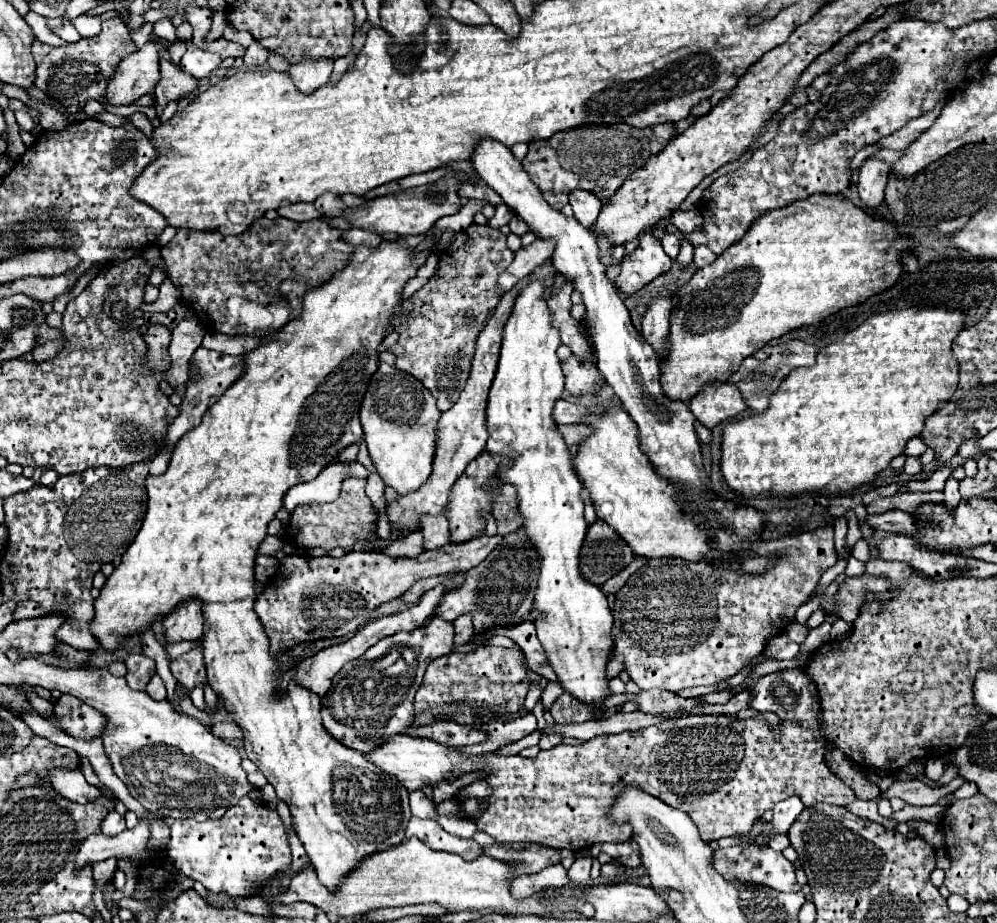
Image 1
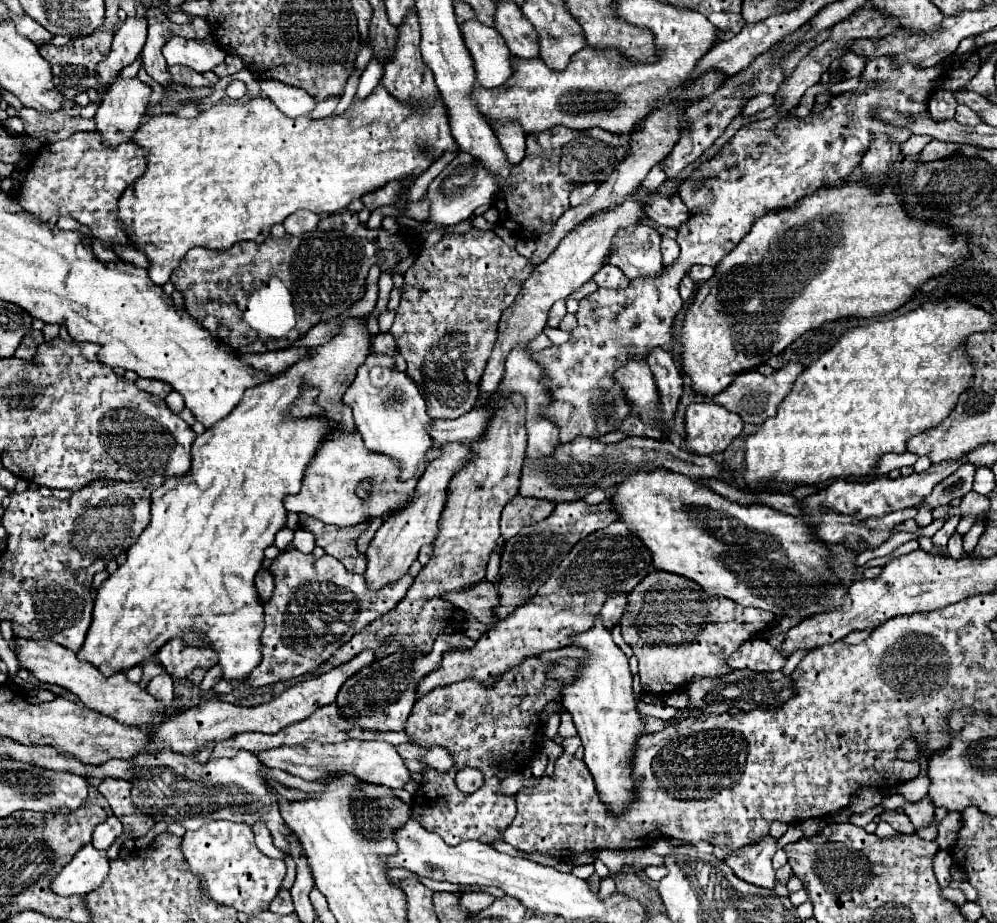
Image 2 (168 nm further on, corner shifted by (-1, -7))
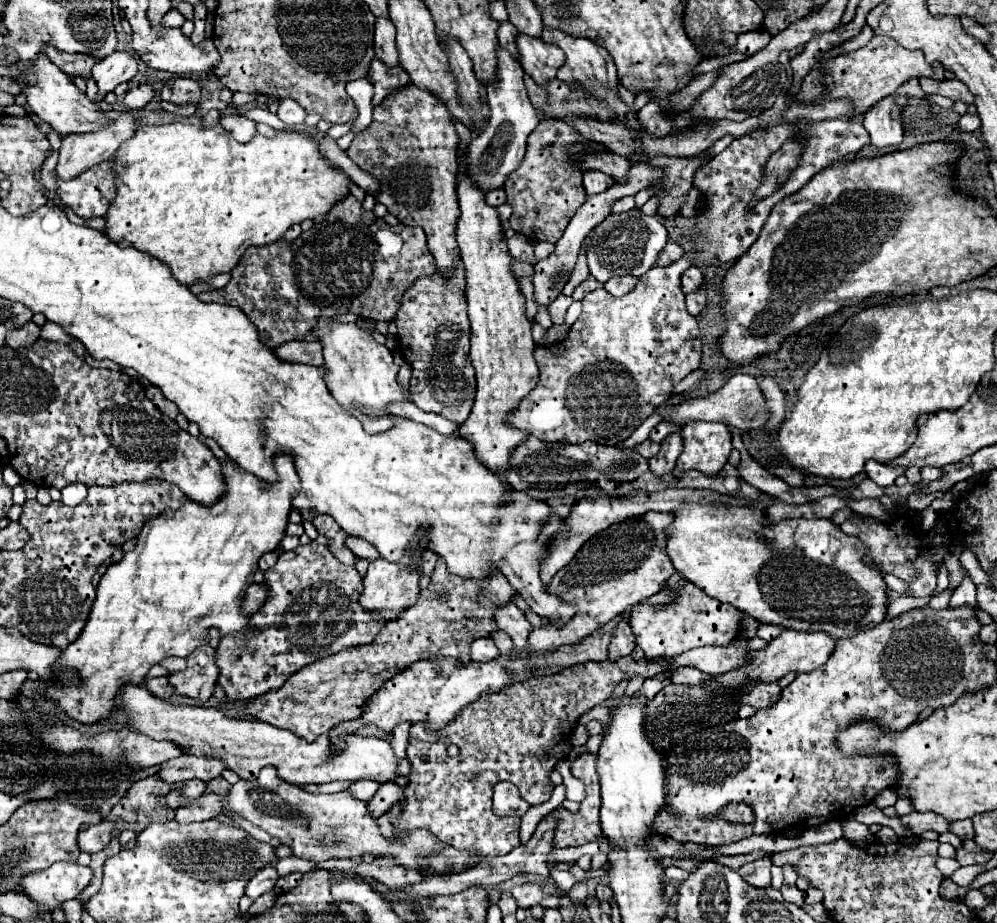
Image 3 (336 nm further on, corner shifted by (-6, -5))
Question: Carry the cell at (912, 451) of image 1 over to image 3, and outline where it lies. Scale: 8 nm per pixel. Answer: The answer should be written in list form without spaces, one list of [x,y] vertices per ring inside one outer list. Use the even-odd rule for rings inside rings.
[[[869,460],[867,462],[867,468],[865,468],[865,474],[879,486],[891,486],[895,484],[897,476],[901,476],[905,470],[903,468],[891,468],[891,466],[885,466],[881,462],[875,462],[875,460]]]

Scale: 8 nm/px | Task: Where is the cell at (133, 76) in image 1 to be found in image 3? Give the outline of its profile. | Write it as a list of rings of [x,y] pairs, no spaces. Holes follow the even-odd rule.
[[[119,112],[119,118],[113,120],[111,124],[101,126],[97,132],[89,132],[89,134],[71,134],[63,138],[61,150],[59,150],[59,162],[57,162],[57,178],[61,180],[73,180],[75,176],[83,174],[87,168],[91,168],[93,164],[101,164],[103,160],[109,160],[121,146],[121,142],[129,140],[137,130],[137,120],[131,116],[131,112]]]

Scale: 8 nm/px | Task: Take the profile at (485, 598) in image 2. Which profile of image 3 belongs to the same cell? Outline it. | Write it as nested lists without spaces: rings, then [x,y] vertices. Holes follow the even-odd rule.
[[[511,602],[507,606],[501,606],[495,614],[495,622],[497,626],[507,632],[517,648],[523,648],[523,644],[527,644],[527,636],[531,632],[531,622],[525,618],[525,614]]]

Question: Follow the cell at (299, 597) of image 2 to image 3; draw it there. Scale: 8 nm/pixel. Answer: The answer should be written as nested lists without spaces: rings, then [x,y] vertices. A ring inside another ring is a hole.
[[[315,540],[305,546],[297,546],[291,552],[283,552],[277,564],[265,572],[263,584],[267,586],[267,600],[263,608],[249,618],[247,626],[251,630],[251,636],[227,636],[219,642],[219,648],[215,652],[215,664],[221,670],[217,684],[225,690],[229,700],[251,700],[269,690],[281,688],[287,678],[303,666],[337,654],[343,648],[371,644],[383,628],[383,622],[377,622],[375,616],[371,616],[371,612],[365,612],[359,604],[359,594],[363,592],[363,580],[359,572],[353,566],[341,564],[327,546]]]

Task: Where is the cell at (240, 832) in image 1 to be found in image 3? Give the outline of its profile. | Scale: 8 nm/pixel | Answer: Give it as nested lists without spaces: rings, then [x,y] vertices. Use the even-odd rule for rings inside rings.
[[[267,866],[267,868],[263,868],[255,878],[251,878],[251,882],[247,884],[245,894],[247,894],[251,900],[255,900],[255,898],[259,898],[261,894],[273,890],[275,882],[277,882],[277,870],[275,870],[275,866]]]

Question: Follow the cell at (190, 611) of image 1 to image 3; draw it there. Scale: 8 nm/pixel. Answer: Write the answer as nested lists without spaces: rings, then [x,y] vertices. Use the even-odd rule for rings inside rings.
[[[209,644],[199,646],[187,658],[187,670],[169,676],[169,684],[177,694],[207,702],[215,690],[219,668],[215,666],[215,650]]]

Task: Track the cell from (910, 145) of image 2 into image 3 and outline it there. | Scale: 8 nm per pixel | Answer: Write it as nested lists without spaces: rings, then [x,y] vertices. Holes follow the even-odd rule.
[[[965,114],[959,120],[958,126],[960,130],[963,130],[963,132],[972,132],[980,128],[981,121],[977,114]]]

